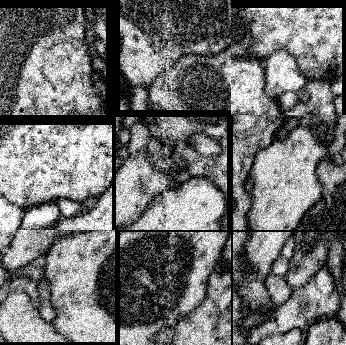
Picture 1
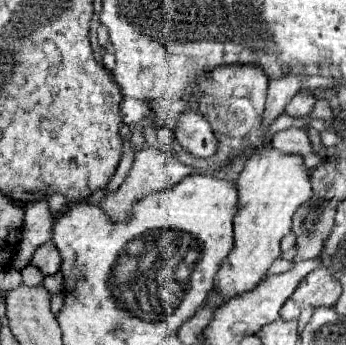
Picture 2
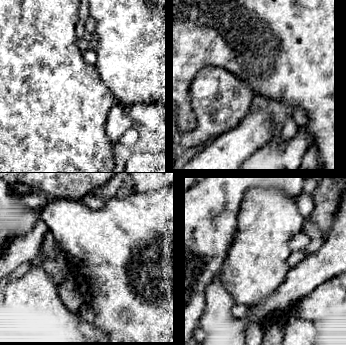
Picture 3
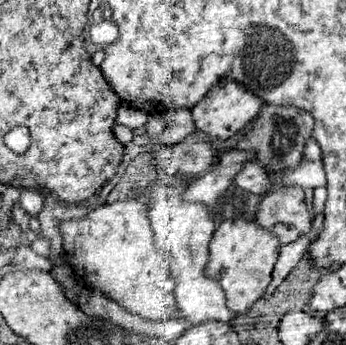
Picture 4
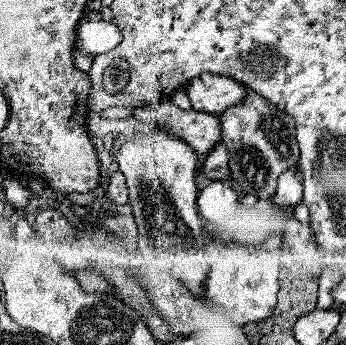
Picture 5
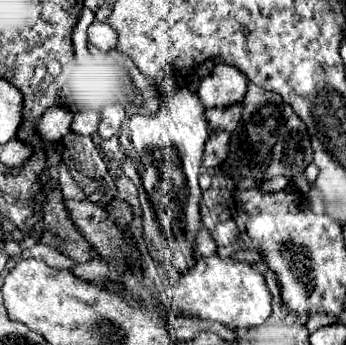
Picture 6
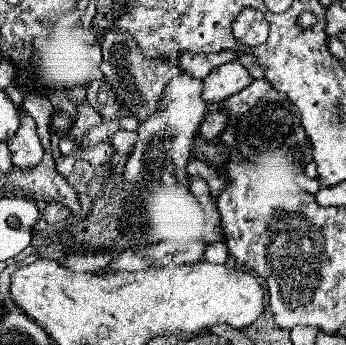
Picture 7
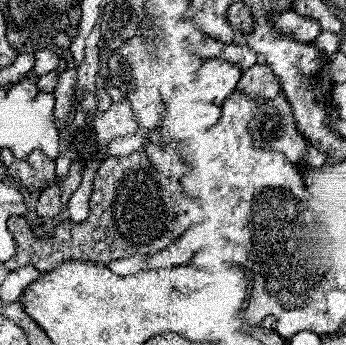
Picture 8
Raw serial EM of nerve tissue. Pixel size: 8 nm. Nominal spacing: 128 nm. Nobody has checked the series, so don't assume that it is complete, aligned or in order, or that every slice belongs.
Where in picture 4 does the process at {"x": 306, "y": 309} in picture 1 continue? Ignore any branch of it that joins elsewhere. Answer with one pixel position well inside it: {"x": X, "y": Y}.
{"x": 332, "y": 291}

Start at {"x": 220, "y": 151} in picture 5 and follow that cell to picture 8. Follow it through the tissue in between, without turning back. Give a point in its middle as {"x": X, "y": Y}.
{"x": 205, "y": 116}

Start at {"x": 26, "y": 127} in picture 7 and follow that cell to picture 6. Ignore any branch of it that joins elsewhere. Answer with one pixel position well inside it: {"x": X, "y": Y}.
{"x": 15, "y": 154}

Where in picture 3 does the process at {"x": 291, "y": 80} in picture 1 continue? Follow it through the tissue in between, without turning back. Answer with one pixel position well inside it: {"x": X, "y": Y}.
{"x": 138, "y": 296}

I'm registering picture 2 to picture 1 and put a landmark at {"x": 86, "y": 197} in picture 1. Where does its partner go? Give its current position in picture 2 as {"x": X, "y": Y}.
{"x": 89, "y": 193}

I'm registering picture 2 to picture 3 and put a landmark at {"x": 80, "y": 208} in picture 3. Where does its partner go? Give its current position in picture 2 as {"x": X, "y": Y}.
{"x": 80, "y": 212}

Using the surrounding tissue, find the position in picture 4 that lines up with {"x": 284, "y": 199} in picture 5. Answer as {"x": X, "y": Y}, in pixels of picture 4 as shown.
{"x": 302, "y": 194}

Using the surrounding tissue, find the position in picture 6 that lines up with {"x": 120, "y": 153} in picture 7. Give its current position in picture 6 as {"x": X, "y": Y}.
{"x": 118, "y": 150}

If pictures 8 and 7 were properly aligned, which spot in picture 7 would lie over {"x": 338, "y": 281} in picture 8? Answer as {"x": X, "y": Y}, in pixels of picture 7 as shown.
{"x": 337, "y": 287}

